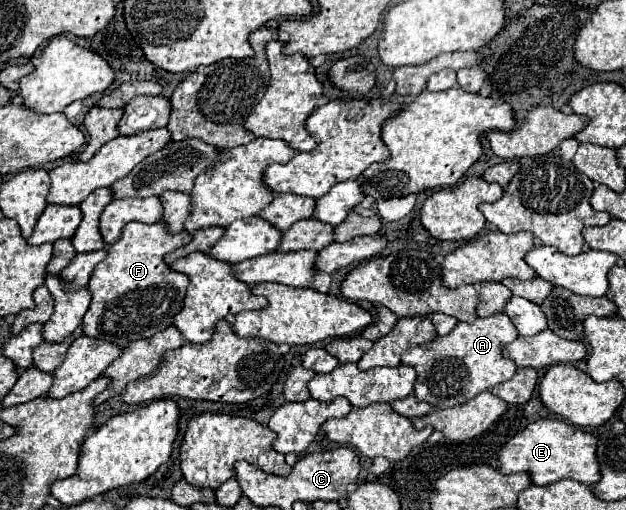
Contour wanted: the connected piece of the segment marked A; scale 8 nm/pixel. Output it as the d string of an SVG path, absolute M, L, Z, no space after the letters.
M499 312L487 318L477 318L471 324L459 322L447 336L437 336L427 344L407 348L401 362L417 370L415 396L419 400L433 404L435 408L459 406L515 374L517 366L511 358L503 356L503 348L517 336L519 332L511 318L507 318L505 312Z

